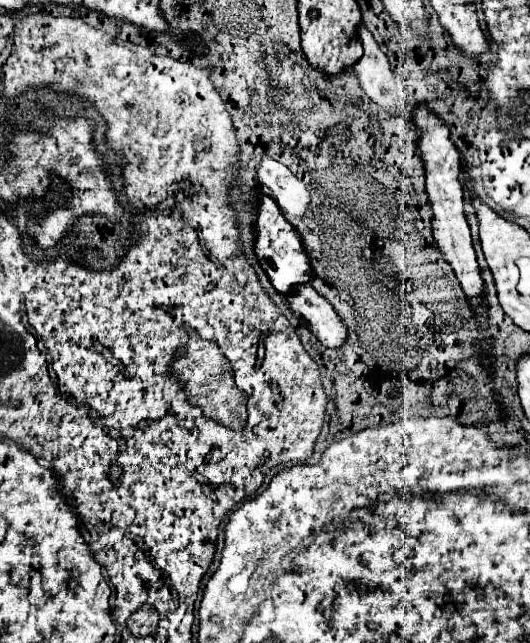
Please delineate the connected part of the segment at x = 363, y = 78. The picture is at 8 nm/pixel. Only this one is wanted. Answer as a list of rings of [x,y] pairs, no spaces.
[[[363,24],[357,26],[357,38],[361,38],[363,56],[353,66],[349,66],[349,72],[359,78],[361,88],[373,102],[395,114],[397,108],[407,102],[407,92],[397,82],[395,74],[389,68],[387,56],[381,52],[375,38]]]

